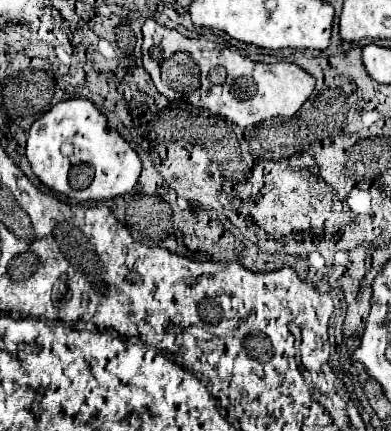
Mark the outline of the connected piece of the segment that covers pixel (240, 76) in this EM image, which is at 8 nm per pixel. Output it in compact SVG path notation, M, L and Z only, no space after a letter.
M153 19L143 25L143 67L157 91L171 103L207 109L213 115L231 119L239 127L277 115L295 115L315 87L315 79L293 63L255 63L231 49L217 47L213 41L187 39Z

